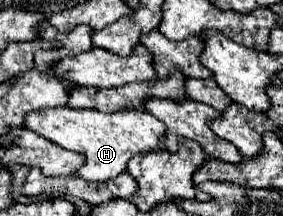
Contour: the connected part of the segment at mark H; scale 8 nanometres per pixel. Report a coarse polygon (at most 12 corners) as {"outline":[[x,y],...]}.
{"outline":[[53,107],[25,127],[85,155],[77,175],[115,179],[161,149],[147,111]]}

